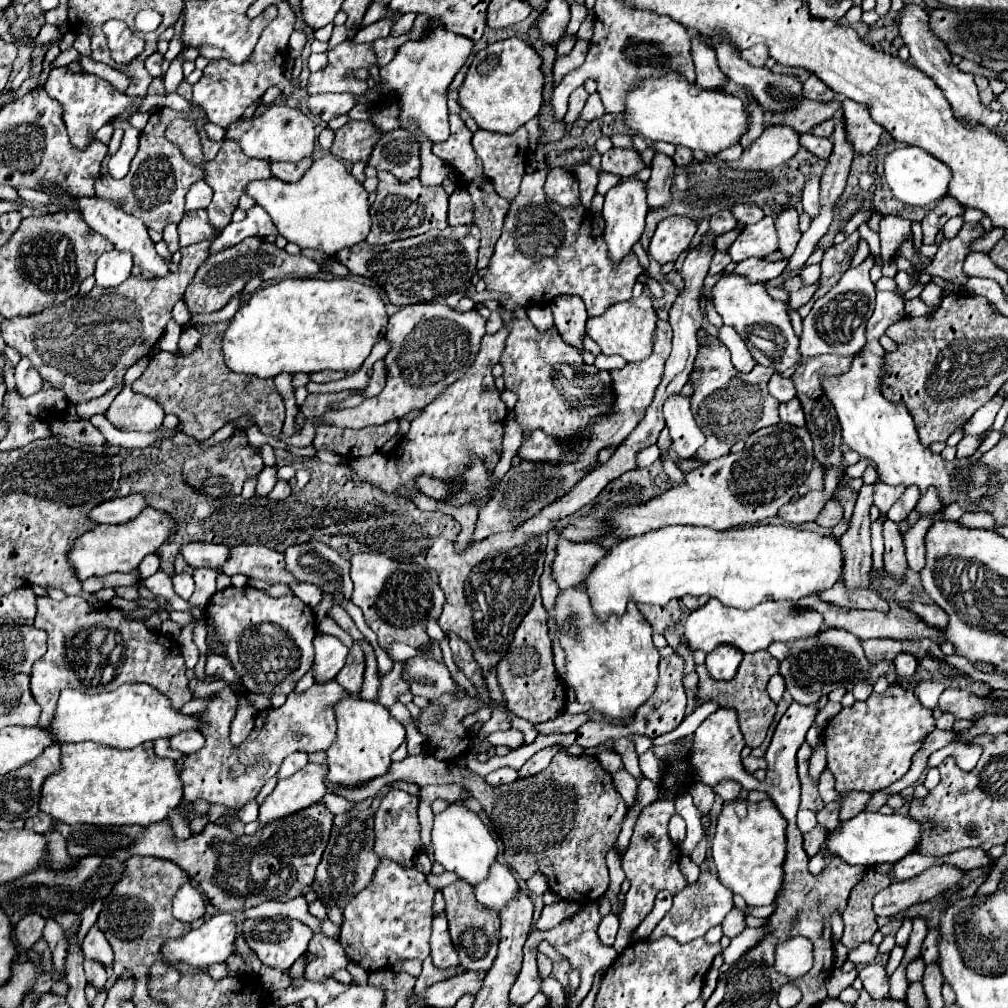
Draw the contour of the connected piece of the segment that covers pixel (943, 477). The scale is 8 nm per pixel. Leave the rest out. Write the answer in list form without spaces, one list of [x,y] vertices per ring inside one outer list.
[[[920,222],[912,225],[912,242],[914,242],[914,262],[912,270],[904,272],[900,270],[896,274],[896,290],[894,292],[878,292],[876,296],[876,308],[866,324],[866,346],[852,358],[850,370],[838,376],[822,376],[822,388],[832,406],[836,408],[844,442],[850,446],[850,450],[856,450],[860,456],[872,460],[886,484],[916,484],[920,492],[926,492],[928,486],[936,486],[938,494],[944,504],[960,502],[962,506],[974,498],[980,498],[980,494],[986,490],[982,486],[988,484],[988,472],[980,468],[976,458],[962,458],[956,462],[946,462],[940,454],[930,452],[930,448],[924,448],[918,440],[918,432],[914,428],[910,412],[902,404],[892,404],[886,400],[880,392],[880,384],[884,378],[884,348],[880,346],[880,336],[892,326],[894,322],[902,320],[904,314],[904,298],[902,294],[914,286],[918,276],[924,272],[924,268],[932,262],[932,258],[922,254],[922,226]]]

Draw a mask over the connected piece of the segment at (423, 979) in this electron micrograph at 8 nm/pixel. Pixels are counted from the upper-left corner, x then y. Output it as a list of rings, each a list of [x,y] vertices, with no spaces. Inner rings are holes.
[[[428,956],[428,958],[424,960],[422,974],[418,976],[418,982],[416,982],[414,994],[416,994],[416,996],[422,996],[422,994],[424,994],[424,990],[426,990],[426,988],[430,988],[432,984],[442,982],[442,980],[448,980],[448,978],[454,978],[454,976],[464,974],[464,972],[466,972],[466,970],[464,970],[462,966],[456,966],[456,968],[446,968],[446,970],[436,968],[436,966],[432,964],[432,958]]]

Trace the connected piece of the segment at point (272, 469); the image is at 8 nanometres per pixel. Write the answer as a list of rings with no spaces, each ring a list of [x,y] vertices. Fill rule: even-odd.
[[[266,466],[262,472],[260,472],[260,476],[258,476],[258,484],[256,484],[256,492],[254,494],[258,494],[258,496],[266,496],[272,488],[274,488],[274,484],[276,484],[276,472],[278,472],[278,466]]]

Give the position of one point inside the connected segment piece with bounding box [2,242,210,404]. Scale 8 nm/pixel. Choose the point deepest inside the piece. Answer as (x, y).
(84, 347)

